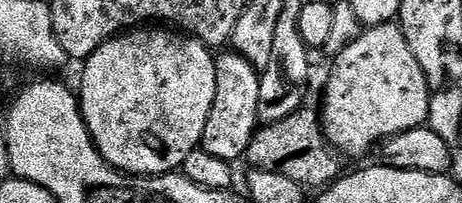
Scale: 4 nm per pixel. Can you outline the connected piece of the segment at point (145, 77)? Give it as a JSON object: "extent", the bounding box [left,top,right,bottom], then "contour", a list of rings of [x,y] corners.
{"extent":[78,27,216,177],"contour":[[[136,27],[103,41],[83,62],[78,100],[80,114],[96,150],[106,164],[137,177],[155,177],[179,170],[186,155],[200,145],[216,86],[214,57],[196,37],[168,27]]]}

